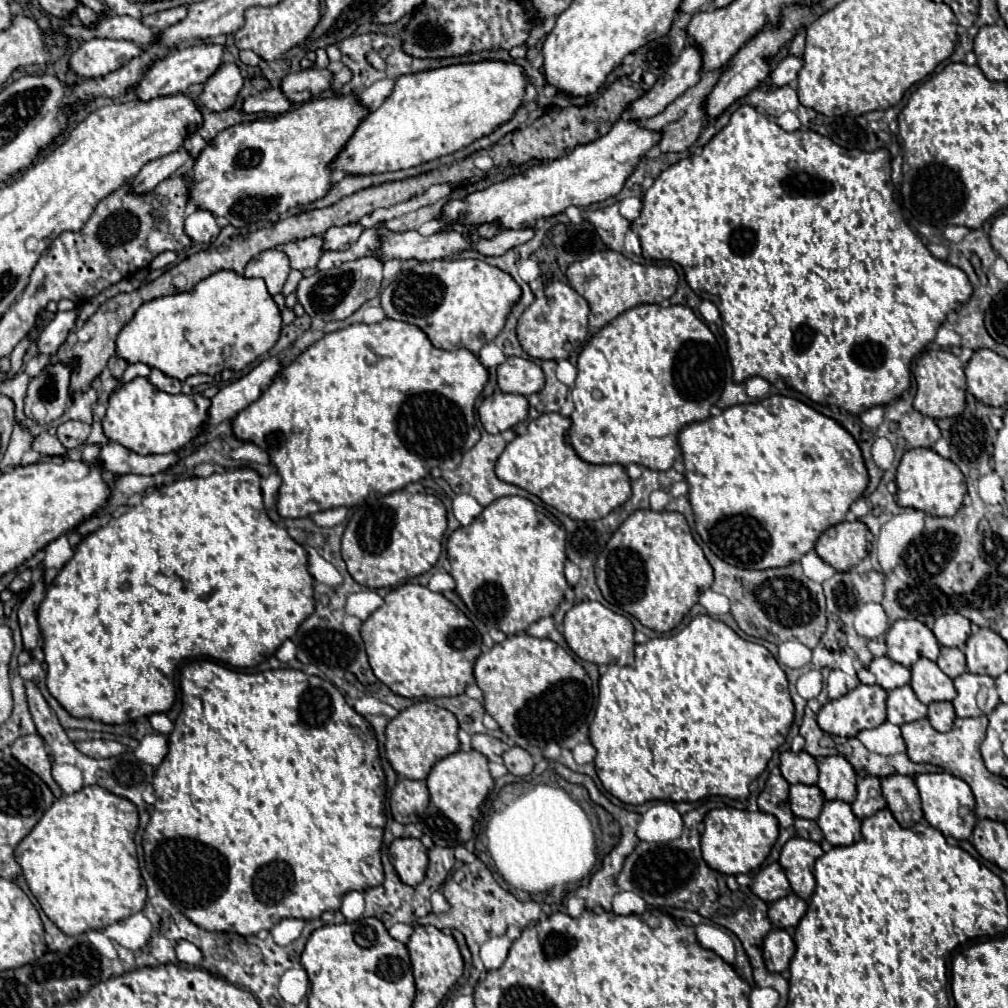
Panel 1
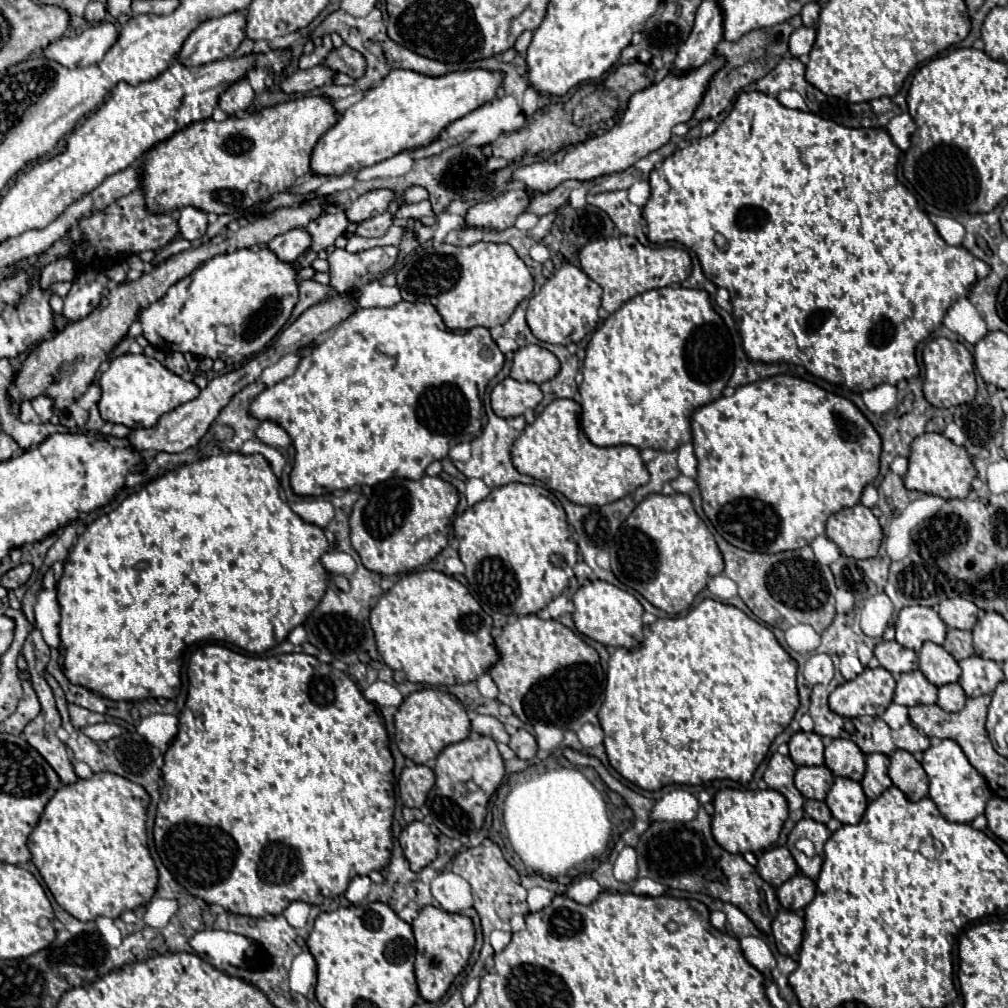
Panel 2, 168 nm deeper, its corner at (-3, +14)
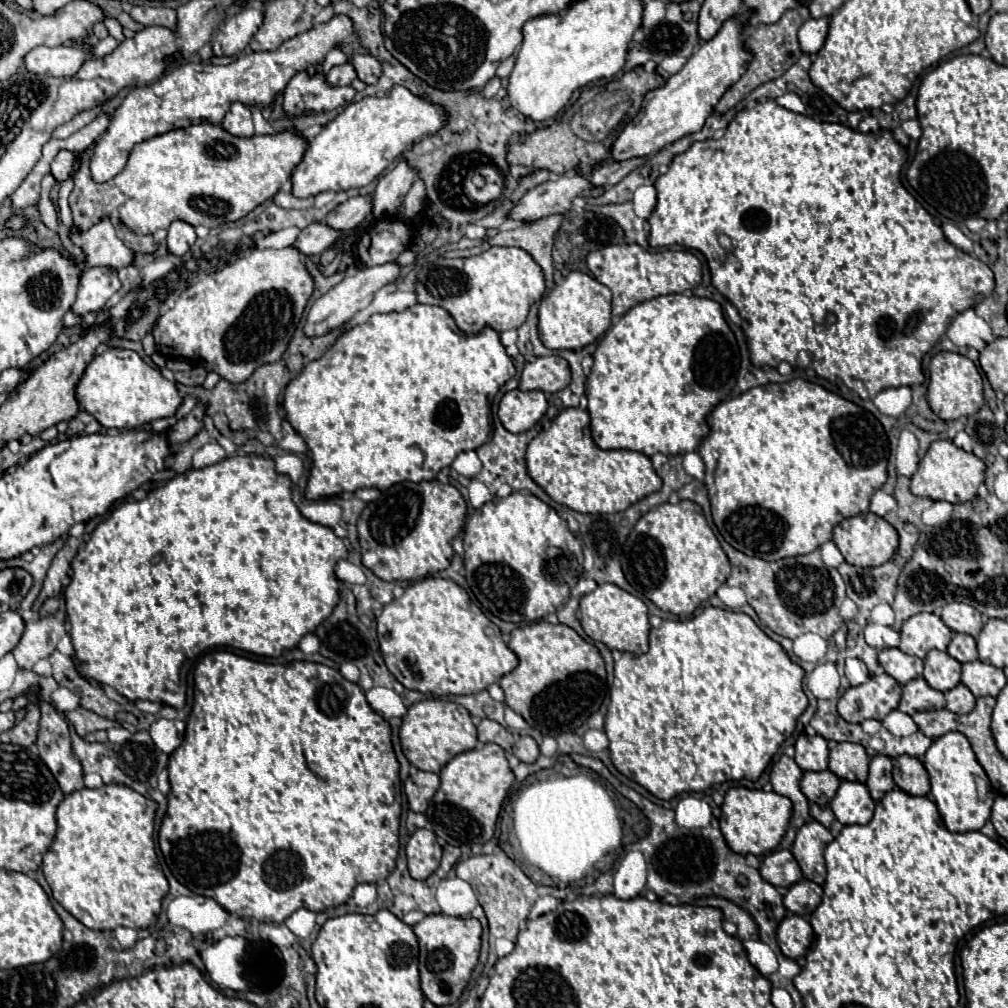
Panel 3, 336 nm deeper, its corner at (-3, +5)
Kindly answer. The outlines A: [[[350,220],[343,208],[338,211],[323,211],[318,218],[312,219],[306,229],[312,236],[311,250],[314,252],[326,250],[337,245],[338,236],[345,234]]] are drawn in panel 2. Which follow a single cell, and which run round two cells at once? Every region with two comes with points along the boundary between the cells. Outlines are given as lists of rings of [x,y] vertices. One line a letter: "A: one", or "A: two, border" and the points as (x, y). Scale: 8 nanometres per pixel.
A: one

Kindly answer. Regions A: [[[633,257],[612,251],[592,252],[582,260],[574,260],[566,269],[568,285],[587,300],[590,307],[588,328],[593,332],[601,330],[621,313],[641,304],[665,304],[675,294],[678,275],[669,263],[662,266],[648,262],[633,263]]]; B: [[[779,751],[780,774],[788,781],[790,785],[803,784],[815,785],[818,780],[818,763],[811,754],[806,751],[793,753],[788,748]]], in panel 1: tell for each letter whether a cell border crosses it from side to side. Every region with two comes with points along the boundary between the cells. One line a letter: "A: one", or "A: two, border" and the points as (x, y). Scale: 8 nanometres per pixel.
A: one
B: one

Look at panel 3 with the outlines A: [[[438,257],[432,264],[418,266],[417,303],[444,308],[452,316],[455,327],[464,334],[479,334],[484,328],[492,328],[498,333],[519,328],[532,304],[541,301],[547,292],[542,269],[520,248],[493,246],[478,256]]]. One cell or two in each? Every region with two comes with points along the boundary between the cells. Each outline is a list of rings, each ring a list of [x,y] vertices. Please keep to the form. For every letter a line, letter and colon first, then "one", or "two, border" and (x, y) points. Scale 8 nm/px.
A: one

